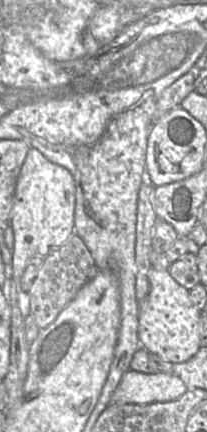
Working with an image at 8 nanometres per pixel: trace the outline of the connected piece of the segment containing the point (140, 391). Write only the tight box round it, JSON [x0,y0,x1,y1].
[110,370,188,404]

